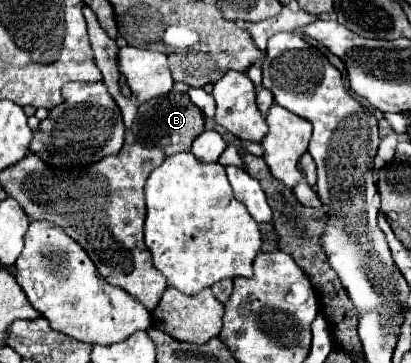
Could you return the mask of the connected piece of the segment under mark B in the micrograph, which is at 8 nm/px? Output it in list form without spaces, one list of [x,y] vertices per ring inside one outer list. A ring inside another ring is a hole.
[[[167,93],[159,99],[151,99],[147,103],[141,103],[137,109],[137,117],[133,121],[133,135],[139,145],[147,147],[161,147],[167,155],[183,153],[191,149],[193,139],[205,129],[205,119],[203,113],[189,101],[185,93]]]

